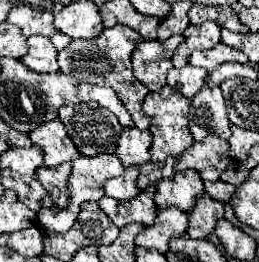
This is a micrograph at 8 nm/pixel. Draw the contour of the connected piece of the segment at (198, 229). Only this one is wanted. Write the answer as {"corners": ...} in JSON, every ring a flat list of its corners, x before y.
{"corners":[[208,194,196,200,194,210,188,212,188,230,186,234,194,240,204,240,214,232,218,220,224,218,224,204,210,198]]}

